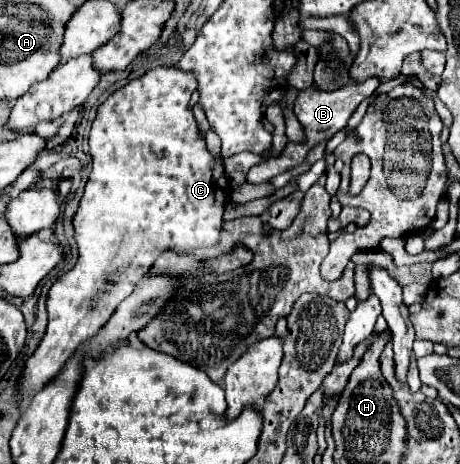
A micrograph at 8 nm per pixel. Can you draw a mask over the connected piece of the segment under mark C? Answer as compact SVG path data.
M157 67L115 91L99 107L89 133L93 171L73 219L79 261L69 273L61 275L49 291L47 333L35 355L27 359L19 381L21 397L37 393L63 369L75 349L83 341L89 341L113 315L117 305L131 295L137 281L153 267L155 259L165 249L171 247L175 251L189 251L217 245L231 183L225 177L223 159L209 155L205 141L199 137L195 117L189 111L189 99L195 89L195 75L179 71L177 67Z

